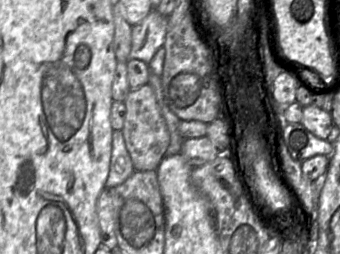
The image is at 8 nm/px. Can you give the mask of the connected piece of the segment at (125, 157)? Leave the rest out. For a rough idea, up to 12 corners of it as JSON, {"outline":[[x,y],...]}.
{"outline":[[113,130],[106,188],[135,171],[121,130]]}

